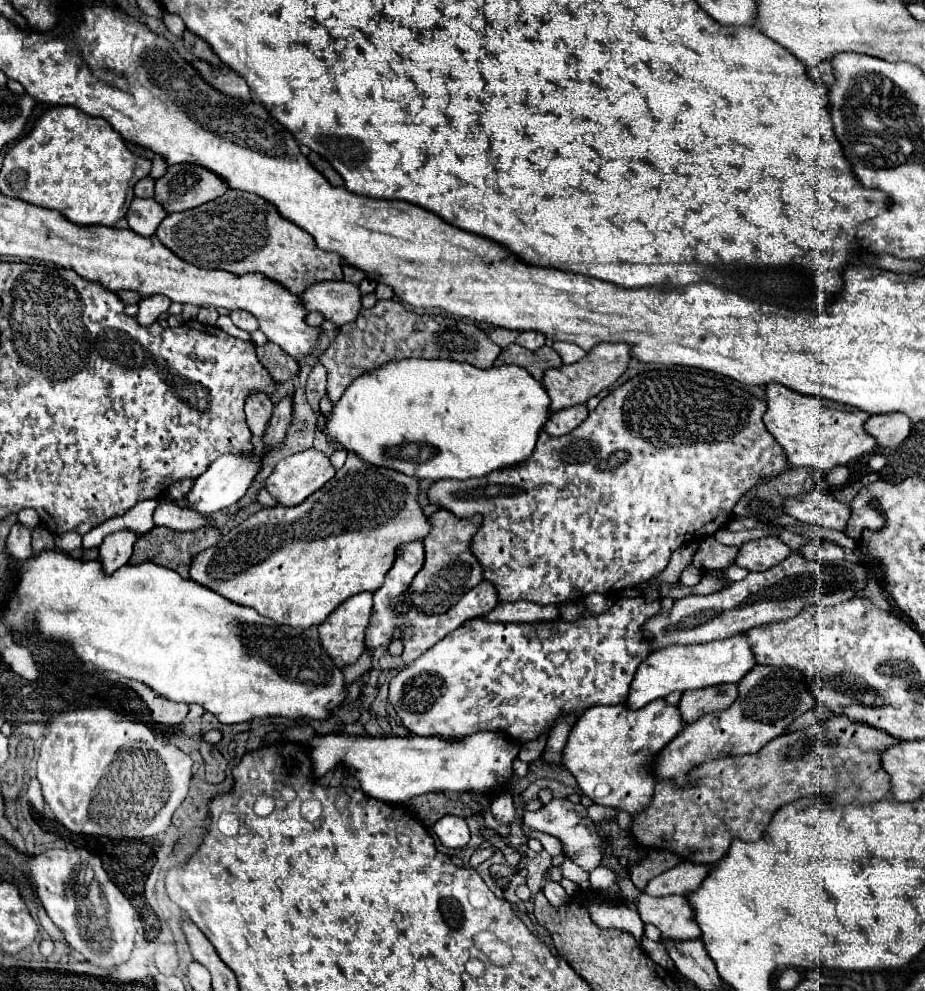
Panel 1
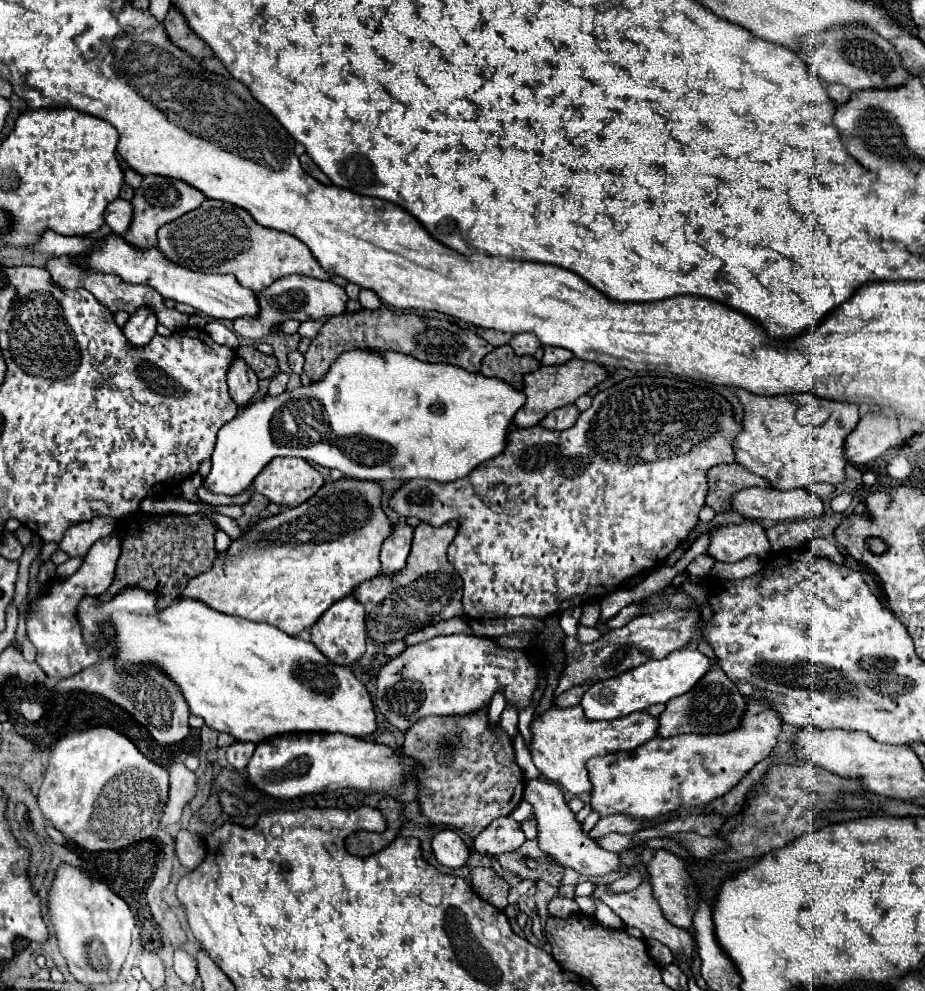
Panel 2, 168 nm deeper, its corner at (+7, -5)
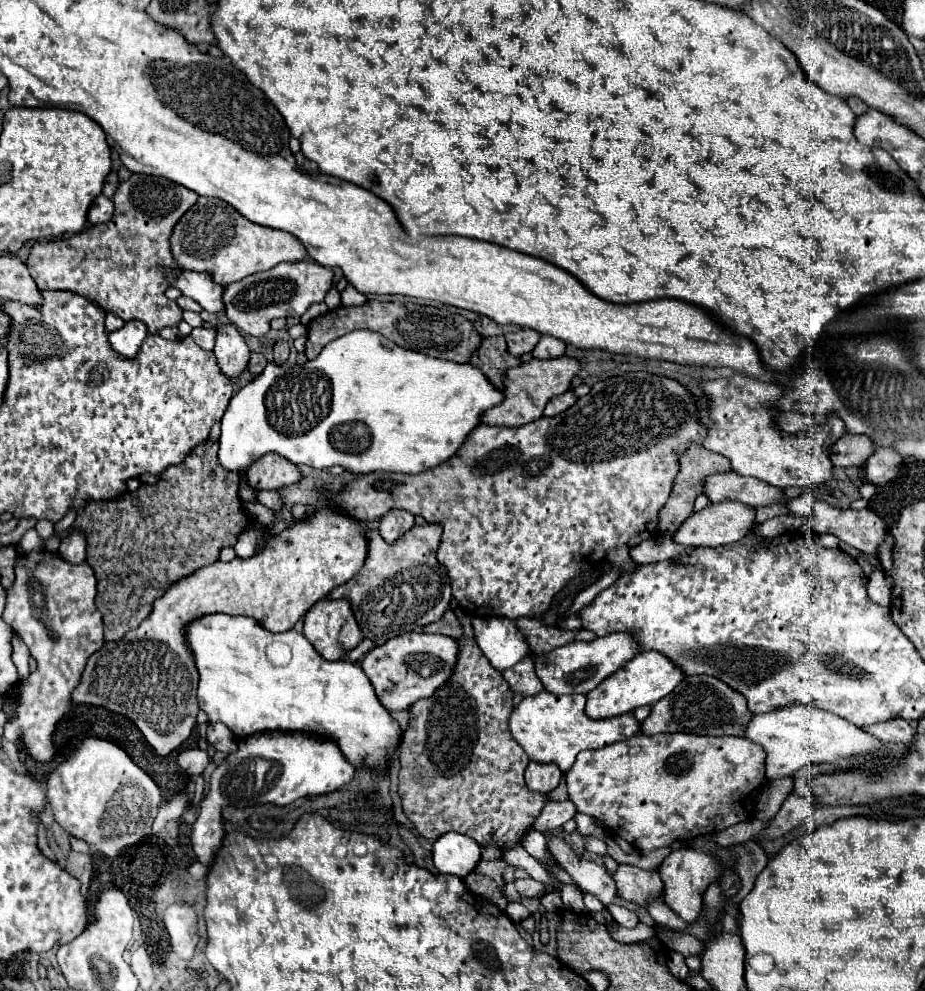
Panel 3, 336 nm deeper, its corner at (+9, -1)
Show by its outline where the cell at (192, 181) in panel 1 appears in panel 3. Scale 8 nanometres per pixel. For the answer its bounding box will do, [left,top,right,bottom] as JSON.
[26,174,198,334]

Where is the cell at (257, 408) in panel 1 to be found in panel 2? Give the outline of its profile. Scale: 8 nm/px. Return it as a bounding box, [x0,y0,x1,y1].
[228,356,258,406]

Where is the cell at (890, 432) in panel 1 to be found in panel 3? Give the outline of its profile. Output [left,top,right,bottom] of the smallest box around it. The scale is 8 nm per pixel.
[832,434,874,466]

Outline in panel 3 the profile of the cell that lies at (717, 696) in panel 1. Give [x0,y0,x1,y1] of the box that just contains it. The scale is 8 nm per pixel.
[642,676,752,736]

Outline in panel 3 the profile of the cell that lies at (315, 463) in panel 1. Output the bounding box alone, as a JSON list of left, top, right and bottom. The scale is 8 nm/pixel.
[248,454,302,490]

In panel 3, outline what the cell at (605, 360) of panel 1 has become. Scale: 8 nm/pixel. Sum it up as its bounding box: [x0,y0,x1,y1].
[482,356,582,426]

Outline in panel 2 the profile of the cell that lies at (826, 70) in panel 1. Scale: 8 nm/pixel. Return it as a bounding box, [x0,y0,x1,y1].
[826,84,852,106]

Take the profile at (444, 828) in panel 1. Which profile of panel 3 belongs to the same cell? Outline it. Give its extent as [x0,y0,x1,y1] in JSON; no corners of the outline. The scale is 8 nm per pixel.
[434,832,480,878]

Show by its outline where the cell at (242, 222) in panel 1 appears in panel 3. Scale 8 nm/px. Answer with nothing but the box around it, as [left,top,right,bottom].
[170,198,308,286]

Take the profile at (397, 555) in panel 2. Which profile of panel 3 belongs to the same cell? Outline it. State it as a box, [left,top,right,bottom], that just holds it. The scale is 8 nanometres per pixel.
[378,510,414,544]

